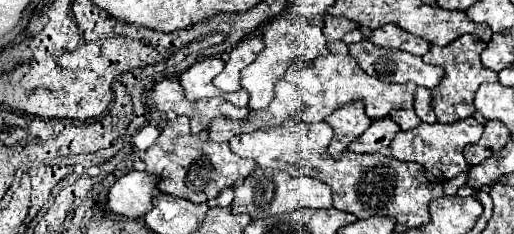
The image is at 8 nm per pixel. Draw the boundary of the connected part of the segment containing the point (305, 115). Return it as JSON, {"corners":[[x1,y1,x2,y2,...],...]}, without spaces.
{"corners":[[343,40,331,42,329,50,331,50,329,56,321,56,311,62,303,62,303,64,291,64,283,76,283,80,295,84,303,92,301,112,299,112,299,118,303,122,321,122,321,120,325,120,325,116,329,116,329,112,335,112,337,108,341,108,349,102,357,102,357,100,365,104,365,112,371,120,385,118,393,110,399,110,399,108,413,110,415,88,417,88,413,82,407,82,407,84,381,82,381,80,365,74,357,66,355,58,349,54,347,44]]}

